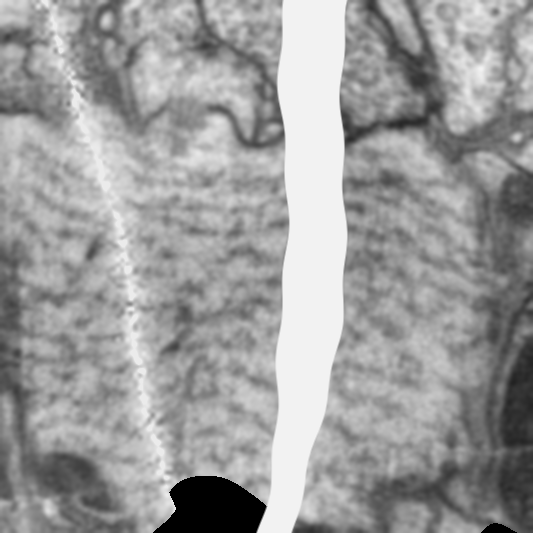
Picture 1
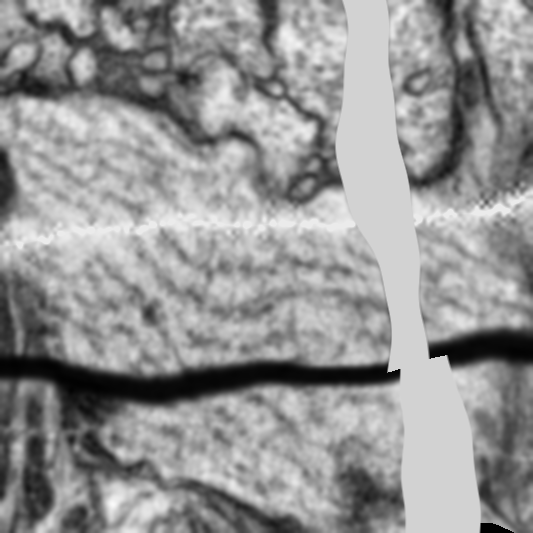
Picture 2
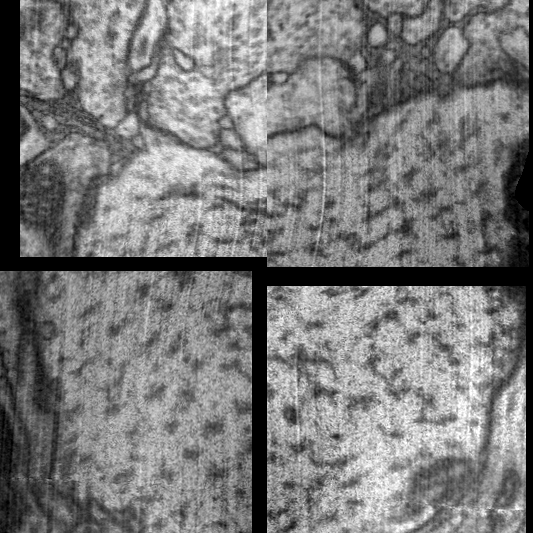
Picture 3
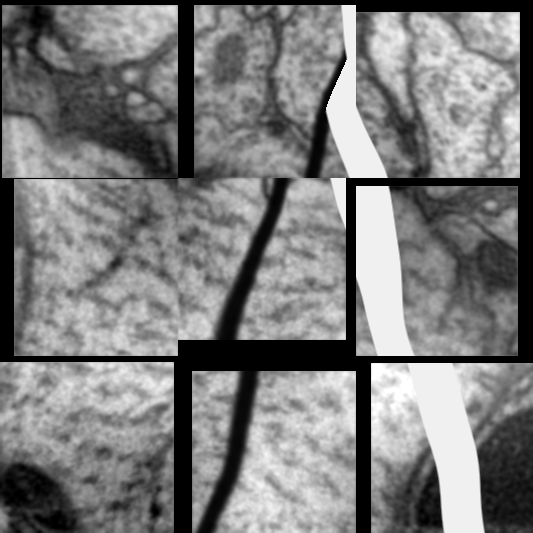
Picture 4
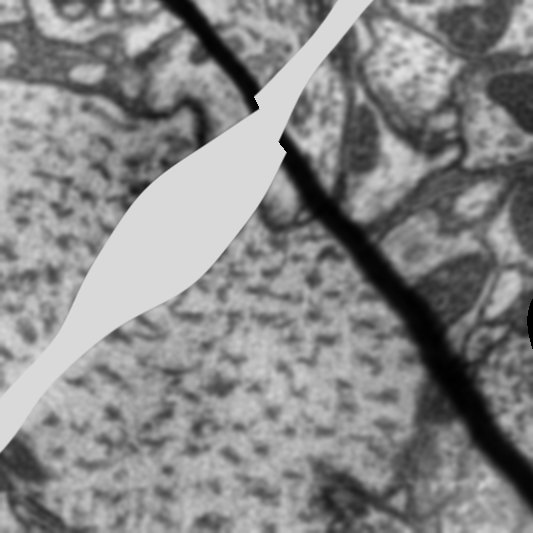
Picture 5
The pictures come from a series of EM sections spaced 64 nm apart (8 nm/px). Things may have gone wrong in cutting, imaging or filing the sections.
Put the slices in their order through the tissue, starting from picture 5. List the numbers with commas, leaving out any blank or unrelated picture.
5, 2, 3, 1, 4

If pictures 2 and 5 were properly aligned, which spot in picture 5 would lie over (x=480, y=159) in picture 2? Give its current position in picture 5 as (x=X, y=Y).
(x=384, y=183)

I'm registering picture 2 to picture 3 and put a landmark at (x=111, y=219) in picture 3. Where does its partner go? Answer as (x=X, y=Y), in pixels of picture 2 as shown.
(x=513, y=286)

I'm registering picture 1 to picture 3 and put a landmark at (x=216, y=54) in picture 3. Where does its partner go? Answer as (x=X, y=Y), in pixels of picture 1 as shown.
(x=261, y=15)

